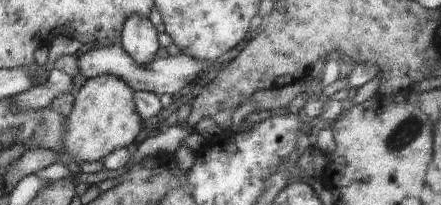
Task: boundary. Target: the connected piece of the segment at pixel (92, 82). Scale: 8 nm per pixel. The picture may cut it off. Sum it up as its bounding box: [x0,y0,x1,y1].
[54,75,142,166]

